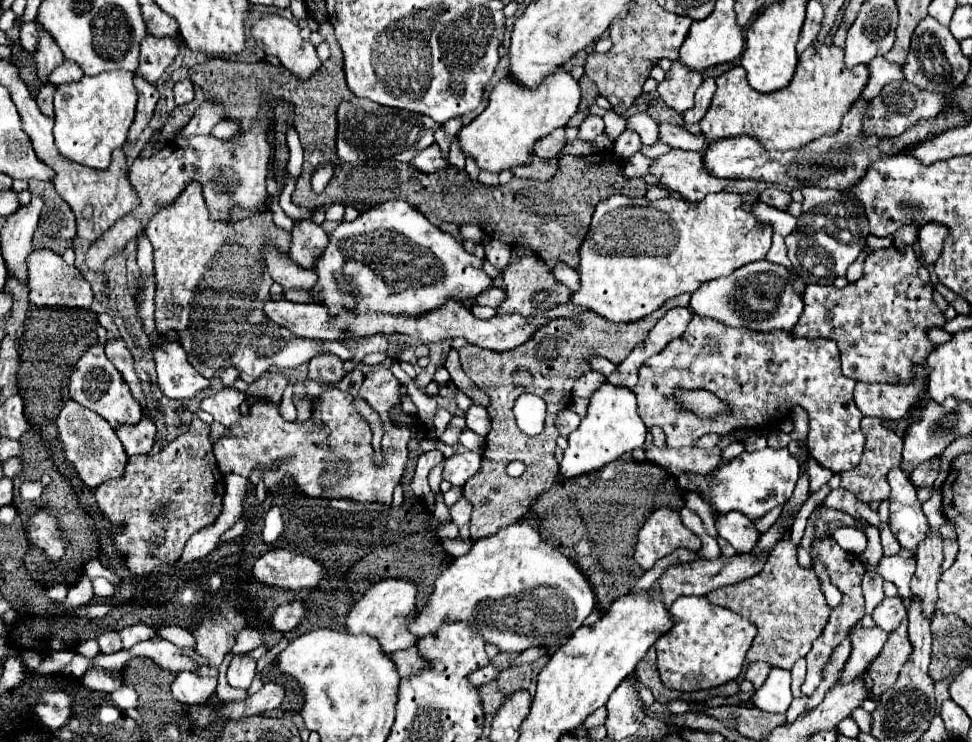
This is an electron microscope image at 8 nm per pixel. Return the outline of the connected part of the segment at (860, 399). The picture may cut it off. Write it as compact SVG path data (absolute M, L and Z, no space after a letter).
M925 363L915 365L915 377L909 383L857 383L855 385L855 403L859 411L867 417L879 419L903 419L909 415L913 403L923 395L927 387L927 371Z

